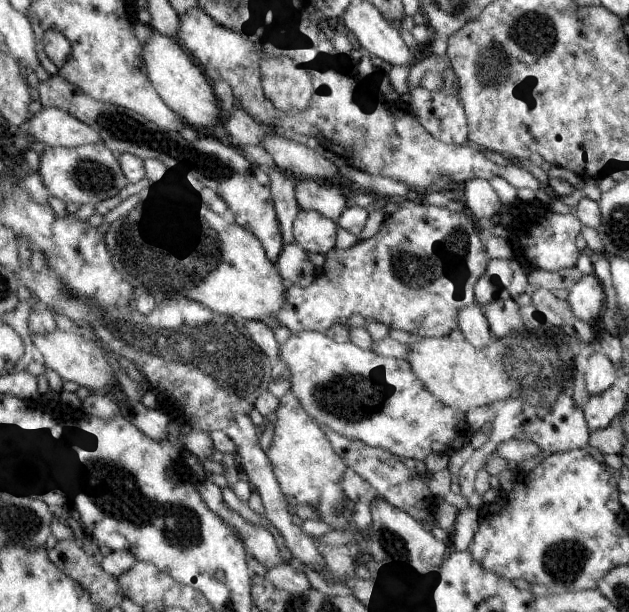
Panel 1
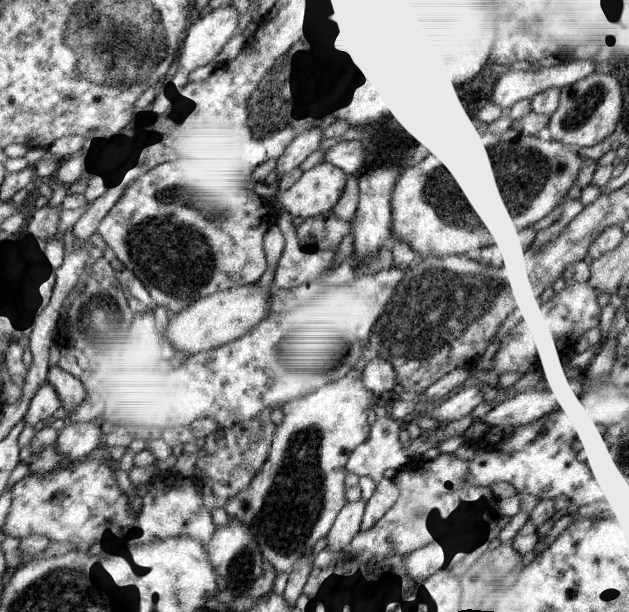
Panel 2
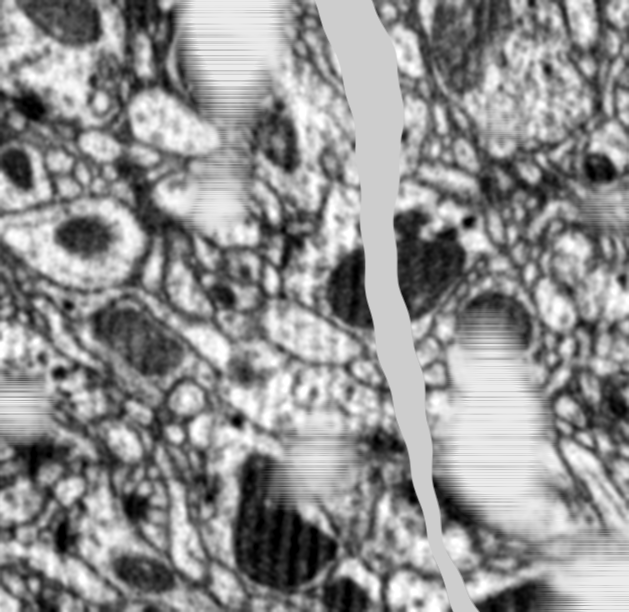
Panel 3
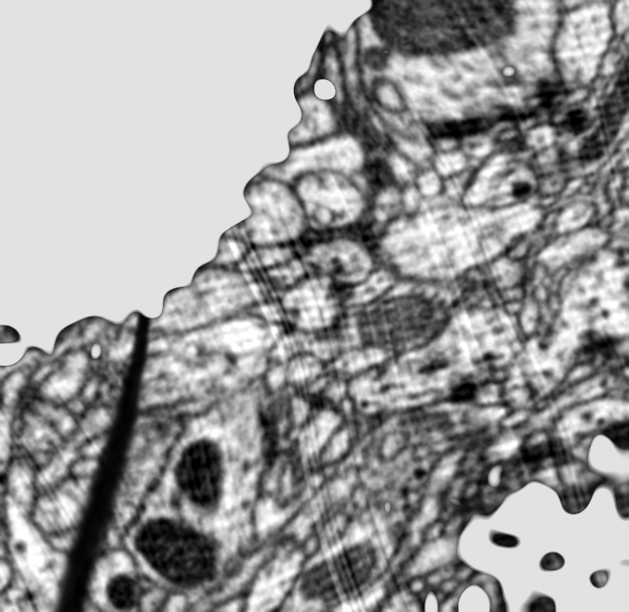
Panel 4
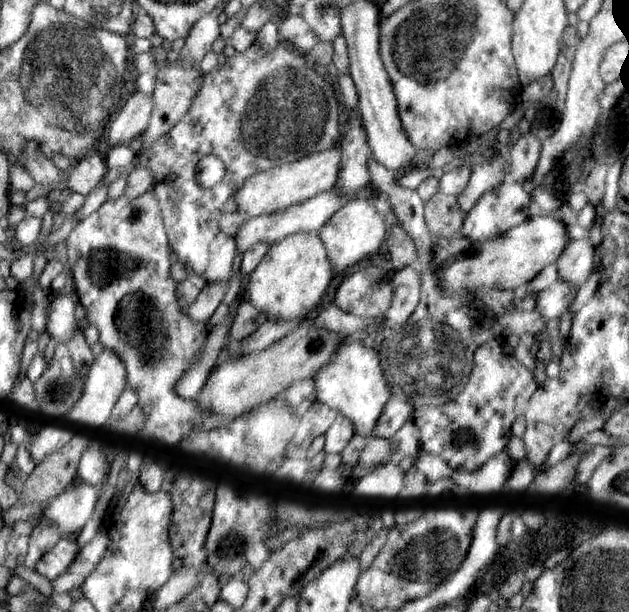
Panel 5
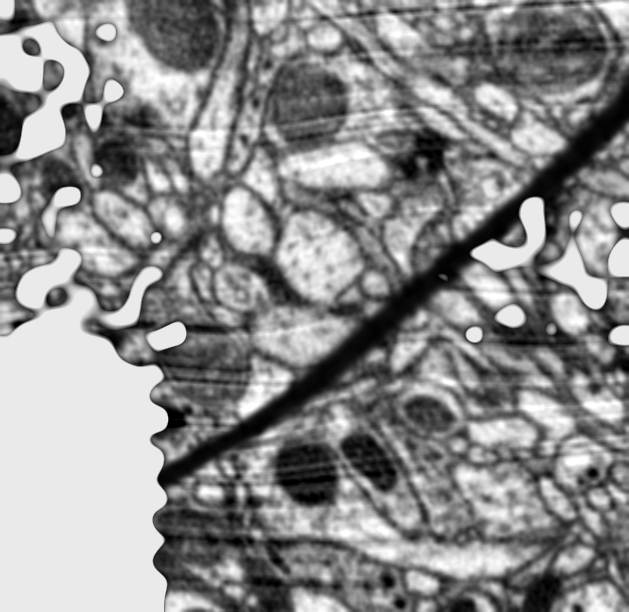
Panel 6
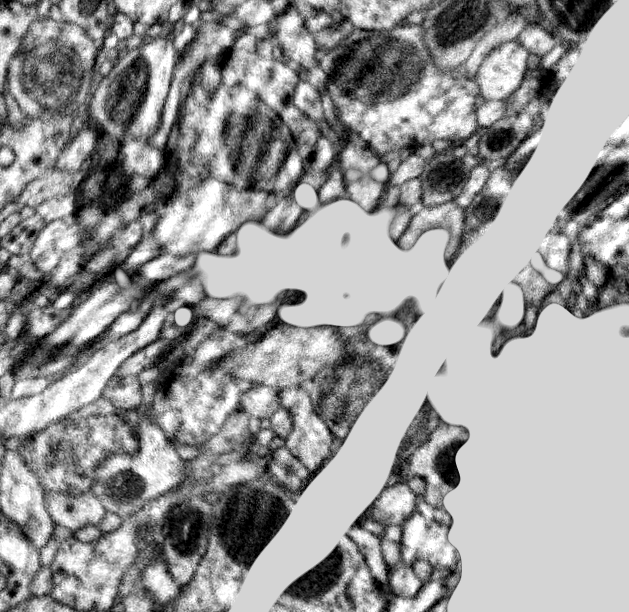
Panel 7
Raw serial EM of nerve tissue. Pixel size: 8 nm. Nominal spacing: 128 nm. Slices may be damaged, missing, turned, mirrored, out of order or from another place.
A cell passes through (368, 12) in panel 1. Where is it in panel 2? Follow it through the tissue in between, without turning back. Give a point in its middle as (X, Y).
(212, 31)

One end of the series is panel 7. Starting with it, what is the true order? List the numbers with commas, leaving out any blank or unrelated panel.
7, 6, 5, 4, 3, 2, 1

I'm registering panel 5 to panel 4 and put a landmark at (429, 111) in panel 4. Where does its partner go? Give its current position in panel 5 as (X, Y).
(448, 131)

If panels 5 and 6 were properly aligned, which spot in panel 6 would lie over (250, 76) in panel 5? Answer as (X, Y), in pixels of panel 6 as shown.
(338, 60)

